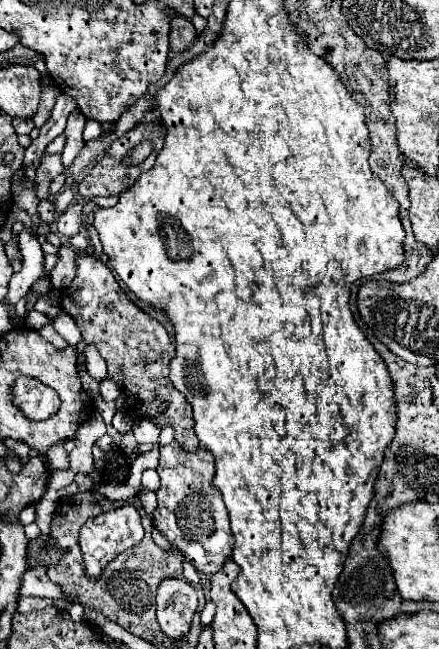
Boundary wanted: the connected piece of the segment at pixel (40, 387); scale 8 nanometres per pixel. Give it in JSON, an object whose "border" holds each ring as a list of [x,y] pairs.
{"border":[[[22,376],[20,380],[16,380],[12,390],[14,404],[18,404],[18,408],[22,408],[26,416],[48,418],[60,408],[60,398],[56,398],[56,392],[36,378]]]}

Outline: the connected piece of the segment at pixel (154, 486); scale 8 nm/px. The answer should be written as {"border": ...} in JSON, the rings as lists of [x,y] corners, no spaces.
{"border":[[[146,470],[142,474],[142,488],[150,490],[150,492],[156,492],[160,488],[160,476],[154,470]]]}

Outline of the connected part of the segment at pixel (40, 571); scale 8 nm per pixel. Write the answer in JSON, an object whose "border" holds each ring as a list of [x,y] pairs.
{"border":[[[36,564],[34,568],[26,568],[26,572],[22,574],[22,582],[20,582],[20,592],[18,592],[18,598],[22,596],[40,596],[40,598],[52,598],[52,600],[68,600],[66,596],[62,596],[60,588],[48,580],[46,576],[46,570]]]}

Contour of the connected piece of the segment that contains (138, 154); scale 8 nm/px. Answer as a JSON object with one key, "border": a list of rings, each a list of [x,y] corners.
{"border":[[[142,142],[142,144],[138,144],[138,146],[134,148],[134,152],[130,154],[130,158],[128,158],[126,162],[128,162],[128,164],[140,164],[148,154],[150,154],[150,144]]]}

